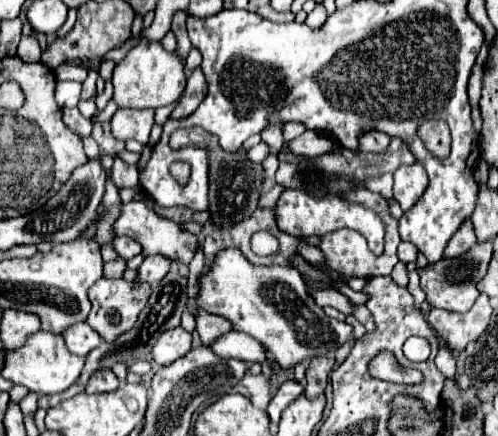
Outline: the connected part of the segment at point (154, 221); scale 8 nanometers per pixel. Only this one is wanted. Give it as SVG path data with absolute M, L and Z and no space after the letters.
M128 202L128 204L122 204L122 214L120 218L116 220L114 224L114 230L116 230L116 236L120 234L126 234L130 238L134 238L140 246L142 246L142 256L152 256L152 254L160 254L172 262L184 262L184 264L190 264L190 260L194 258L196 250L200 248L202 240L200 236L192 234L192 232L184 232L184 228L180 228L178 222L172 222L172 220L166 220L162 216L158 216L152 208L146 206L146 202Z

